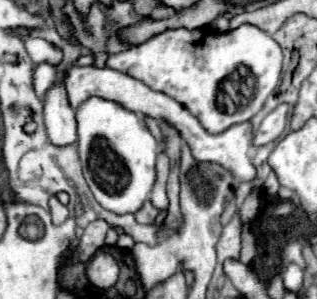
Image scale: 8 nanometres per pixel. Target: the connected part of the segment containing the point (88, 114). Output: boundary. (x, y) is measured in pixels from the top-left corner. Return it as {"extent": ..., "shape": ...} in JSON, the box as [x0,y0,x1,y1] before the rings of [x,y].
{"extent":[77,98,159,214],"shape":[[[89,98],[77,108],[77,136],[83,176],[95,200],[115,214],[137,212],[151,194],[155,158],[159,154],[159,142],[151,136],[145,122],[117,102]]]}

